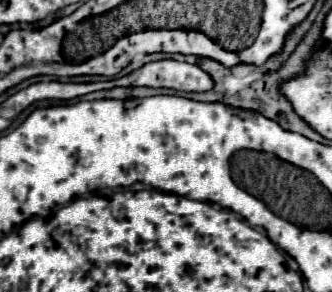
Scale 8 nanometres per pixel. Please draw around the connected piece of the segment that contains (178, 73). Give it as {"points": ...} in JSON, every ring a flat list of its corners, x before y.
{"points":[[163,59,115,79,115,87,169,87,175,91,209,91,213,79,199,67,175,59]]}

